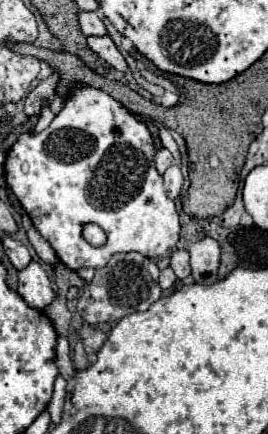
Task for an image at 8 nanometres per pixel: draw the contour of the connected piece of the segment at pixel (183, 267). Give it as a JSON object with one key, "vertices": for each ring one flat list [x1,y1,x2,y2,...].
{"vertices":[[175,250,171,254,171,268,177,278,187,278,191,274,189,266,189,252,187,250]]}

